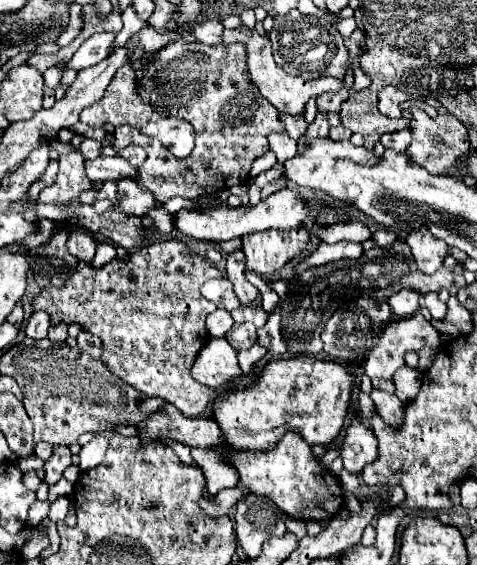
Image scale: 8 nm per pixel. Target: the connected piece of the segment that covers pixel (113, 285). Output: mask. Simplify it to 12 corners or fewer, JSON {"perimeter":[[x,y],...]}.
{"perimeter":[[181,240],[79,260],[31,304],[97,335],[125,384],[205,412],[191,378],[221,278]]}

